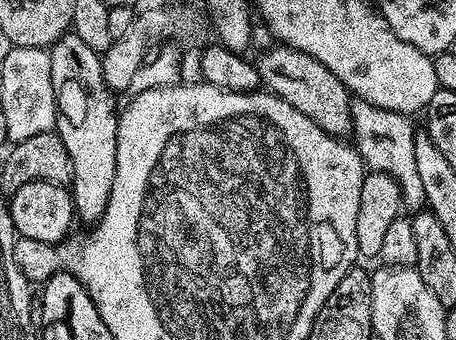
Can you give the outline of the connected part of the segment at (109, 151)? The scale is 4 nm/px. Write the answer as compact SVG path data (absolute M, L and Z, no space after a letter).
M68 35L51 46L51 66L53 67L53 87L55 88L55 108L57 116L55 129L65 145L68 157L72 163L72 175L69 182L71 199L75 203L75 212L80 218L84 217L88 223L98 221L109 203L109 191L113 191L113 175L117 171L117 127L119 113L113 91L103 78L103 62L100 54L93 51L93 47L81 43L74 35Z

